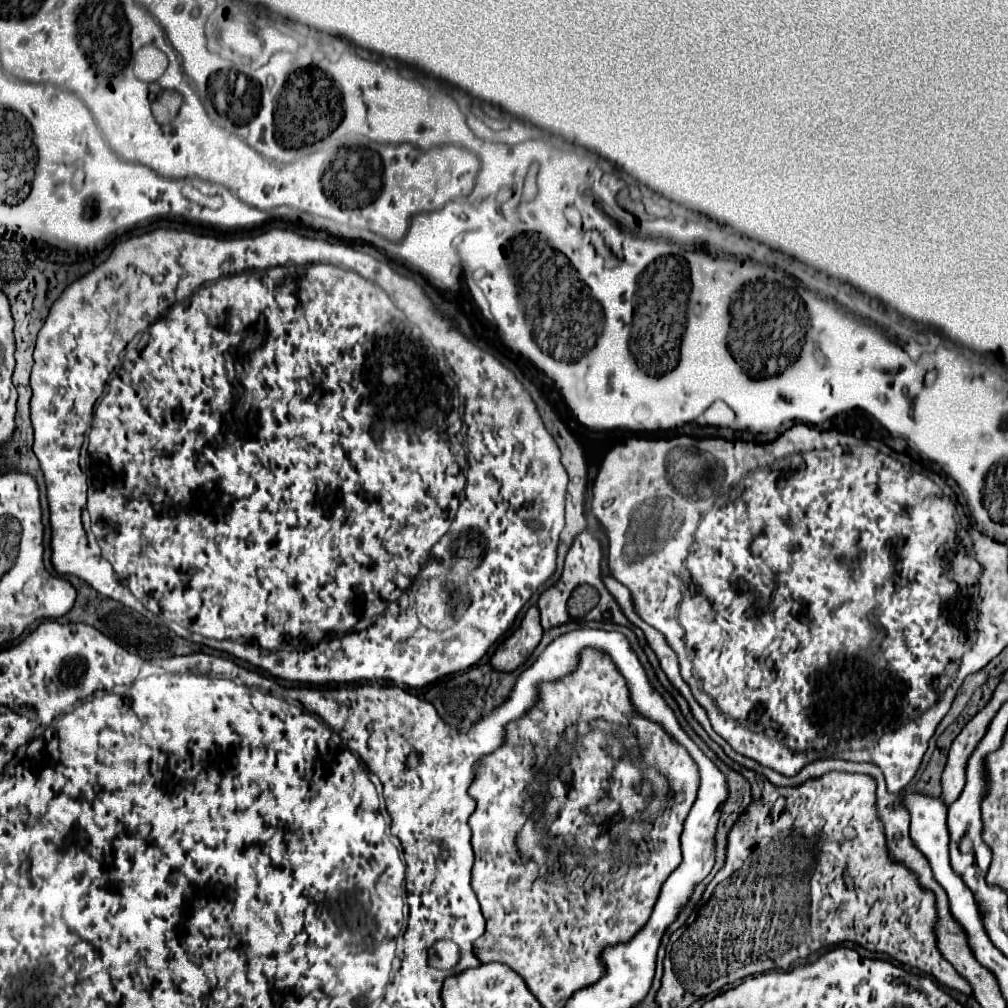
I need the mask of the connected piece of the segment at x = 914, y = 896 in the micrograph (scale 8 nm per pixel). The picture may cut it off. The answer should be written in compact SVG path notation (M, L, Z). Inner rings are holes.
M728 762L728 766L752 784L754 800L778 796L786 800L780 816L788 826L786 832L816 832L816 838L812 838L816 842L816 868L809 882L808 932L800 946L784 952L784 956L772 958L772 964L764 964L764 968L786 970L794 960L806 958L810 952L850 940L866 950L884 952L900 964L932 974L948 988L970 994L970 984L954 972L936 948L932 936L932 920L936 920L932 892L924 892L924 888L920 888L916 880L912 880L912 874L906 868L900 868L900 864L888 864L888 854L884 852L884 830L880 828L874 810L876 784L870 776L830 772L820 780L806 782L798 788L772 788L764 776L748 772L736 762Z

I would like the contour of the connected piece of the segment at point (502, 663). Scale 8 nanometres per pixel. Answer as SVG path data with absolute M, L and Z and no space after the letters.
M532 606L520 628L510 636L506 638L498 650L494 652L490 664L496 672L514 672L516 668L520 668L528 656L534 652L534 648L540 644L542 640L542 628L540 628L540 618L538 618L538 608Z

